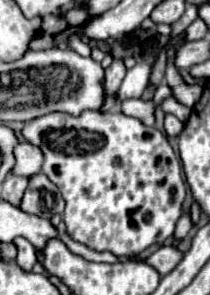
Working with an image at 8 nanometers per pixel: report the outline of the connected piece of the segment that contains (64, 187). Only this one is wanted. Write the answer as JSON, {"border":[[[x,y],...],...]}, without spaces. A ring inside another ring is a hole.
{"border":[[[93,110],[93,112],[83,112],[83,116],[67,116],[65,112],[49,112],[47,116],[39,116],[35,120],[25,122],[25,126],[21,130],[21,136],[23,136],[23,140],[27,140],[29,144],[35,144],[43,152],[43,156],[45,156],[43,174],[59,188],[59,192],[65,198],[63,220],[65,220],[69,236],[75,242],[79,242],[79,244],[83,244],[83,246],[87,246],[91,250],[97,250],[97,252],[113,252],[115,256],[131,256],[131,254],[145,252],[151,246],[161,246],[167,238],[173,236],[175,222],[177,222],[177,218],[181,216],[181,210],[183,210],[183,200],[185,200],[187,186],[185,186],[185,178],[183,178],[183,172],[181,172],[179,156],[173,152],[173,148],[167,142],[165,134],[161,134],[157,128],[153,128],[153,126],[149,128],[149,126],[141,124],[137,118],[129,118],[129,116],[121,114],[121,112],[101,114],[101,112]]]}

